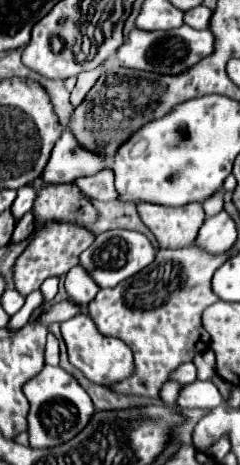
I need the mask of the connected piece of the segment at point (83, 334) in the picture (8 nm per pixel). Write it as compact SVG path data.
M78 313L76 317L64 321L60 329L62 329L62 337L64 337L66 347L68 347L70 363L76 369L80 369L84 373L84 377L90 379L92 383L112 385L112 383L126 379L126 375L134 373L134 361L132 361L130 347L116 337L104 337L96 329L96 325L88 313Z

